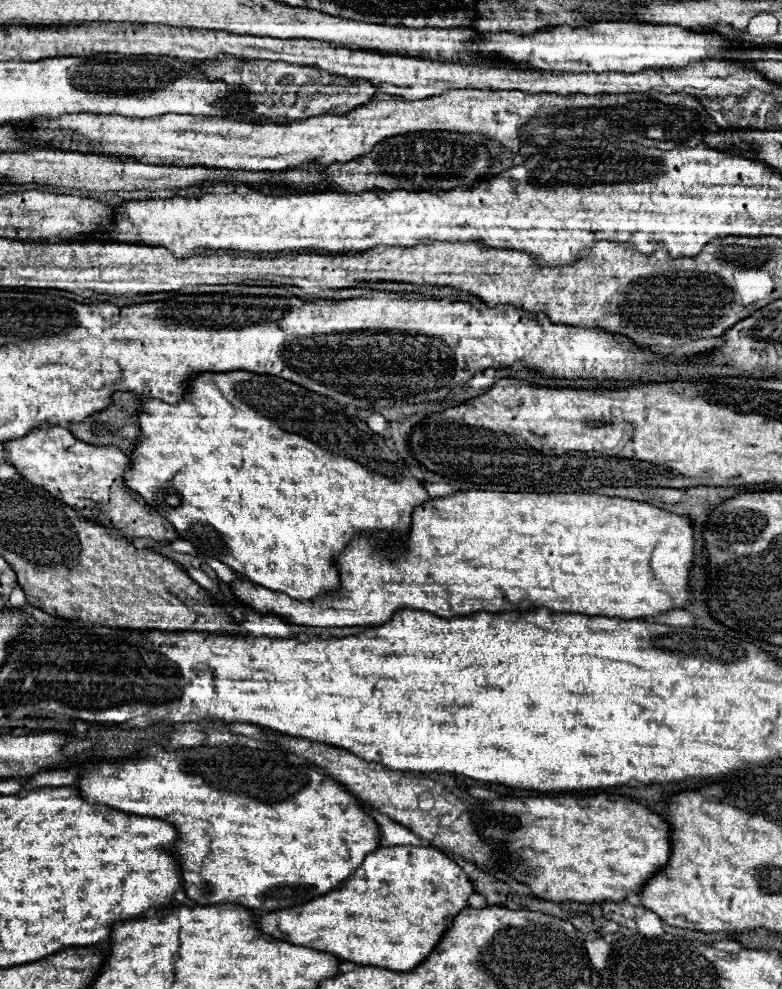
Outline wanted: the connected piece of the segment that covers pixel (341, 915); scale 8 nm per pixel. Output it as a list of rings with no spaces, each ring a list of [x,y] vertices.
[[[378,847],[374,853],[366,855],[364,863],[352,873],[352,877],[340,883],[338,889],[314,897],[308,903],[280,909],[278,913],[266,913],[256,919],[256,927],[280,941],[332,953],[340,961],[352,961],[358,965],[382,967],[392,971],[408,971],[414,969],[420,961],[424,961],[428,953],[432,953],[432,949],[436,947],[456,913],[468,907],[466,901],[472,893],[472,883],[468,875],[462,871],[462,867],[434,847]]]

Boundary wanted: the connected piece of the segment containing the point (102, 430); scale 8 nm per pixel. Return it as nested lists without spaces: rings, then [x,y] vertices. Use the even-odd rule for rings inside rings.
[[[116,391],[112,395],[110,407],[86,417],[80,423],[70,423],[68,429],[80,441],[92,445],[114,445],[128,453],[138,437],[138,429],[134,423],[138,405],[140,403],[134,393]]]

